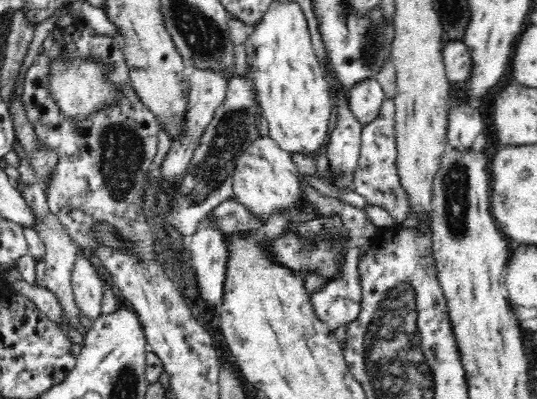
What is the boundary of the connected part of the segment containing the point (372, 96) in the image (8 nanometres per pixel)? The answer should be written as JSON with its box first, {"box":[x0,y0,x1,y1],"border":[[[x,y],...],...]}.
{"box":[348,78,385,126],"border":[[[376,78],[358,84],[349,94],[348,105],[364,126],[378,118],[385,94]]]}

